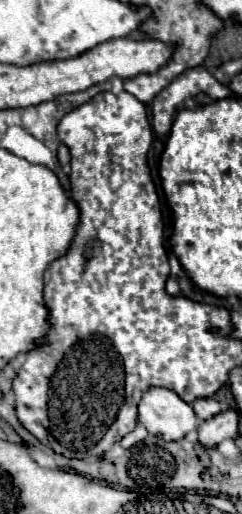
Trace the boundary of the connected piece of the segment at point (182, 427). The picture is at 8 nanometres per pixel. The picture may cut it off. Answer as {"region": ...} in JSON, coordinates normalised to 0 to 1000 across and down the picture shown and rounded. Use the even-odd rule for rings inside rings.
{"region":[[[620,755],[587,767],[570,821],[669,856],[744,856],[818,829],[793,790],[694,755]]]}

